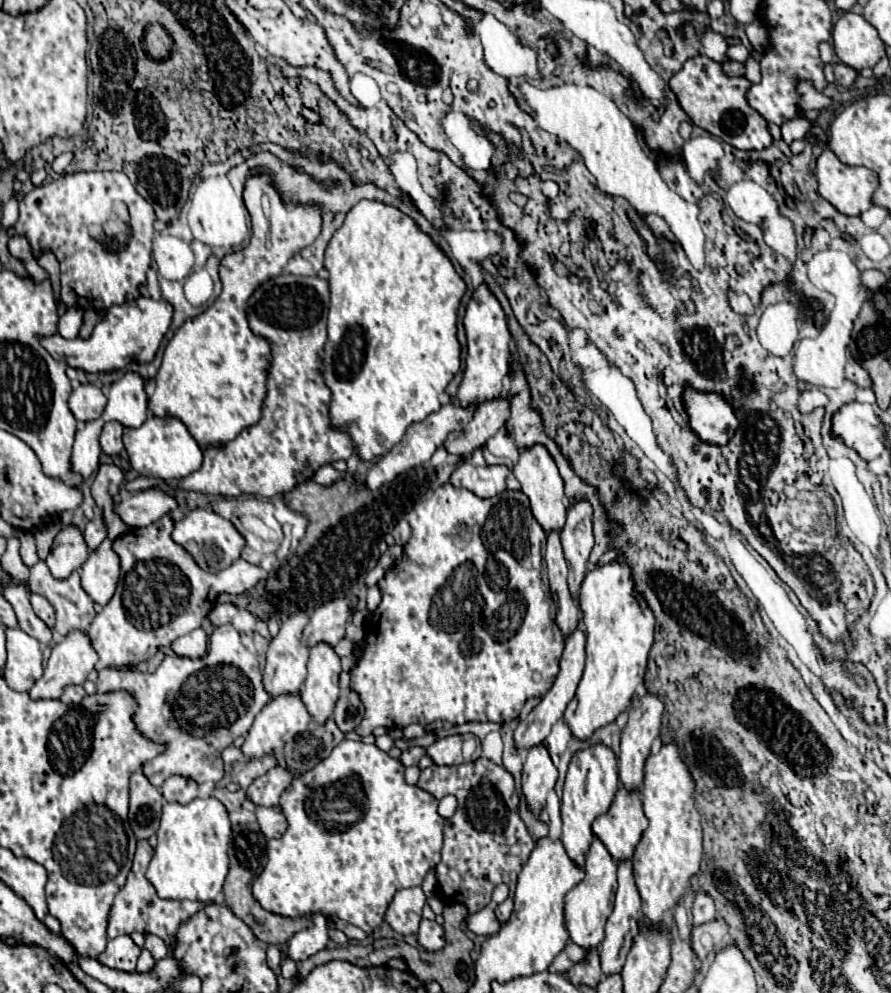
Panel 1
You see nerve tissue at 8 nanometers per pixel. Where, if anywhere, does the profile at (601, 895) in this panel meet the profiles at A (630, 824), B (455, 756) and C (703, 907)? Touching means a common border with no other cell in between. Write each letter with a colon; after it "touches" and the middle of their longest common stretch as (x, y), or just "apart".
A: touches (606, 849)
B: apart
C: apart

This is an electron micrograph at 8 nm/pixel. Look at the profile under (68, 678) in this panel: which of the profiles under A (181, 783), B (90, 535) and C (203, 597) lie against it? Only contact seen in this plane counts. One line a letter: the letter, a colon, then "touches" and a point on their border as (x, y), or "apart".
A: apart
B: apart
C: touches (93, 649)

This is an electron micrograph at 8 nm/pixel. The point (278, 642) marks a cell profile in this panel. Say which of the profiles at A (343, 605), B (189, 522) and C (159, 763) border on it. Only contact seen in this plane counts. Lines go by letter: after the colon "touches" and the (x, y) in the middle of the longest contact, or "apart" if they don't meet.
A: touches (302, 633)
B: apart
C: touches (263, 686)

